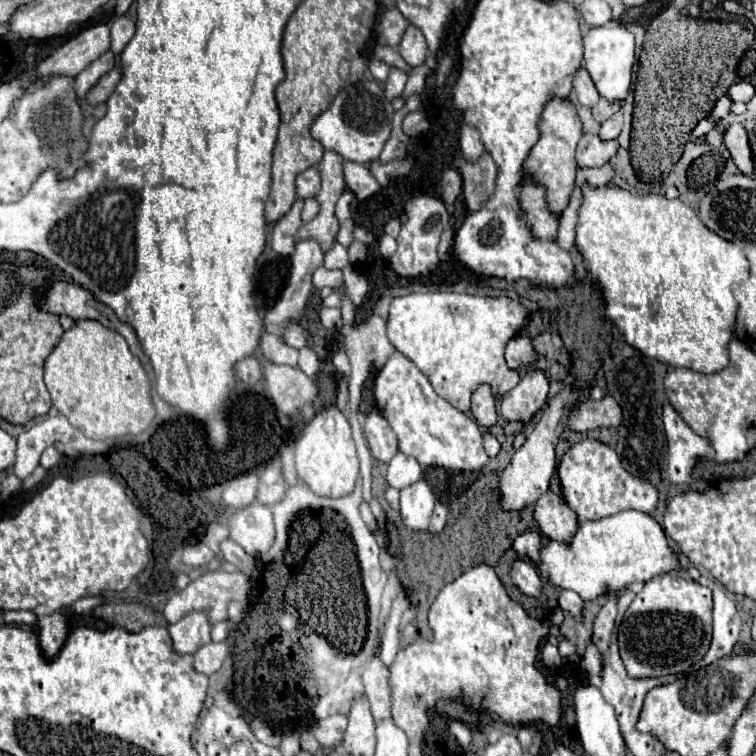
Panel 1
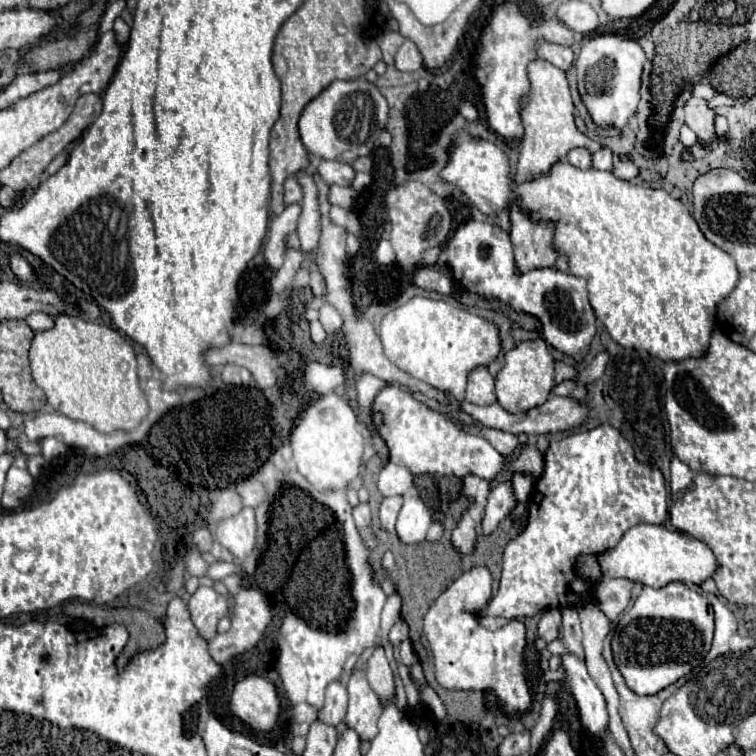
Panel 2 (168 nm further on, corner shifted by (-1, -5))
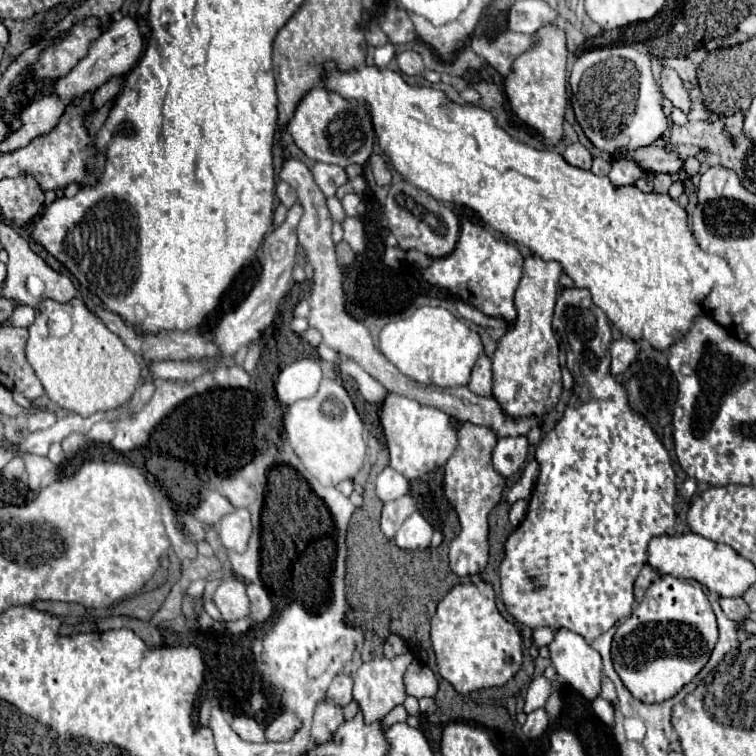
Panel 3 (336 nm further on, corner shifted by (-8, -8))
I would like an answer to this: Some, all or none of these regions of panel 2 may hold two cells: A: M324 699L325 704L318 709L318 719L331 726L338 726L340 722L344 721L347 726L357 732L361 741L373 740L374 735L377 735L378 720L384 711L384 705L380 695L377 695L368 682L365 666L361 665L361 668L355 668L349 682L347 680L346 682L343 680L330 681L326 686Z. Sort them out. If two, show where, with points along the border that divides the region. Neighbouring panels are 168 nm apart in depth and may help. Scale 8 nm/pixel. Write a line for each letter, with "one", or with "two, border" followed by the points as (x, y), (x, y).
A: two, border (345, 682), (347, 707), (344, 720)

